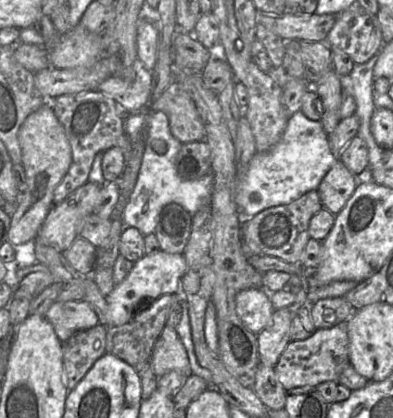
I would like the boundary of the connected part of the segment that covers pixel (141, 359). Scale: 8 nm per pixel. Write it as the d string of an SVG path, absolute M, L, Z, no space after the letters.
M181 292L178 295L164 295L155 301L145 302L145 306L138 310L130 322L118 327L107 327L106 353L123 360L138 373L143 372L149 367L154 345L166 326L173 303L181 299L180 296Z

